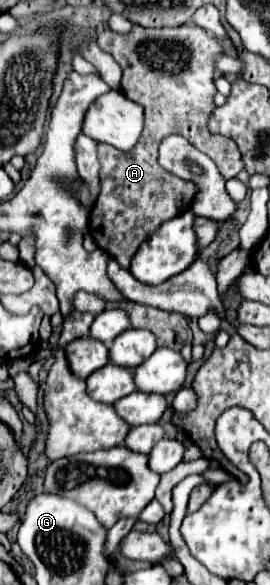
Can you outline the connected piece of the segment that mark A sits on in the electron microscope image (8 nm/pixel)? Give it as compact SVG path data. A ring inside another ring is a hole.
M134 24L128 34L104 30L96 42L122 66L124 76L120 88L124 96L142 104L146 114L142 138L132 152L120 152L108 144L100 144L98 158L102 164L102 192L90 212L88 224L96 244L114 256L120 266L128 268L140 244L146 242L160 224L188 212L192 198L196 196L194 182L176 178L158 164L156 154L164 136L184 134L188 142L216 162L226 180L234 178L244 168L244 162L232 138L224 138L222 134L212 134L208 130L208 118L216 110L216 58L224 56L224 48L216 38L192 24L184 24L180 28L144 28Z

